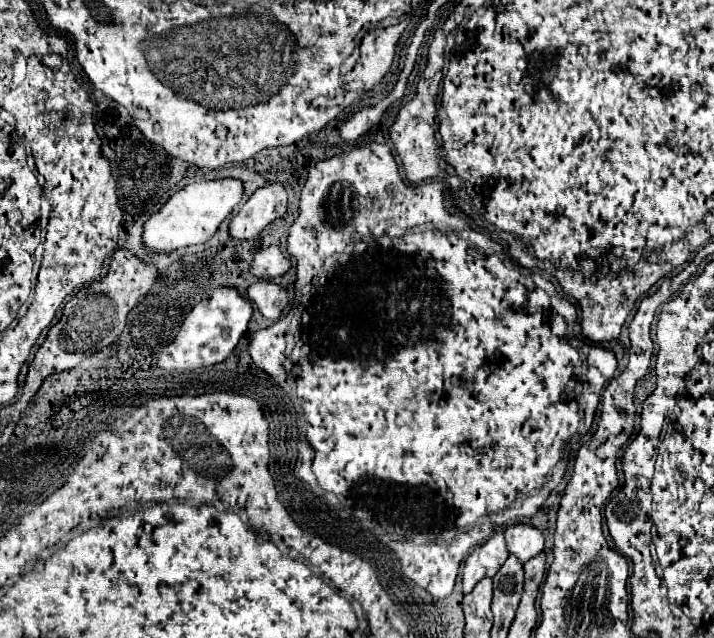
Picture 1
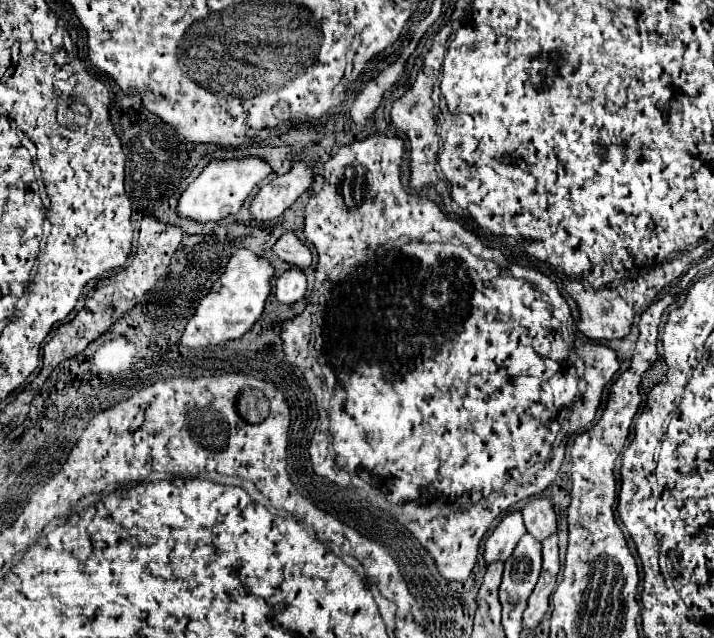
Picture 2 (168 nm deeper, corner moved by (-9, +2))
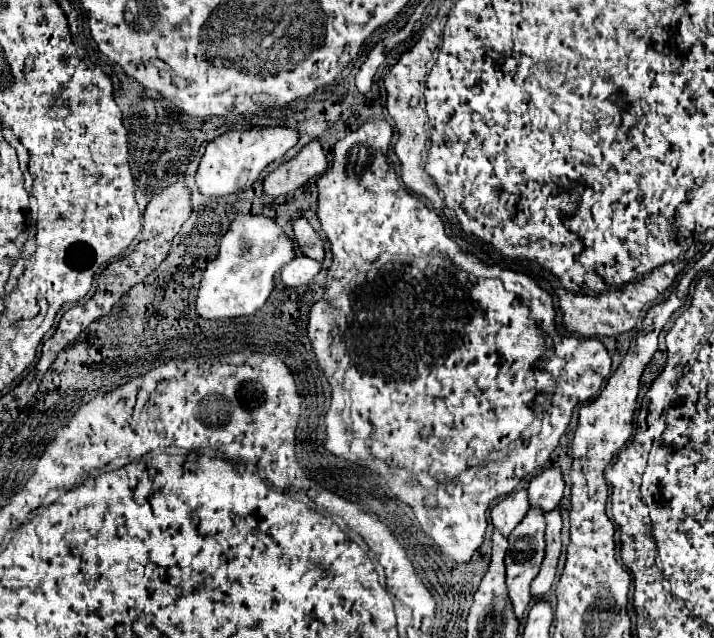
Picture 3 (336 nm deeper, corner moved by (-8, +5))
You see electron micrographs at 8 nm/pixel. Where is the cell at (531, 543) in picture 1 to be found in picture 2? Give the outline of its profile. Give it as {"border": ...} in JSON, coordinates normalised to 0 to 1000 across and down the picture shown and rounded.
{"border":[[[746,782],[732,795],[730,804],[738,835],[746,839],[752,848],[761,848],[780,835],[780,810],[769,785]]]}

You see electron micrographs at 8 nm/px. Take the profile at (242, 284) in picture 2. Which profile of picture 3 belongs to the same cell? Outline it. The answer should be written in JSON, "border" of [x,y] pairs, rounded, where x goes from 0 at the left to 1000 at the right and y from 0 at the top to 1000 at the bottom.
{"border":[[[333,332],[308,379],[305,401],[291,411],[283,429],[283,448],[275,486],[283,498],[328,498],[356,492],[384,451],[384,429],[415,401],[412,379],[387,345],[367,335]]]}

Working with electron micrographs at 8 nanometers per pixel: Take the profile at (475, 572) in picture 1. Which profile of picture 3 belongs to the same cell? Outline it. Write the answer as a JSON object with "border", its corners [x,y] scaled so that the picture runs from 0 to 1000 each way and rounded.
{"border":[[[731,765],[731,768],[723,768],[717,774],[711,774],[706,784],[700,784],[686,809],[689,809],[689,818],[697,831],[703,831],[703,837],[714,837],[720,831],[720,824],[725,824],[725,818],[737,809],[737,799],[742,796],[742,787],[739,787],[739,768]]]}

